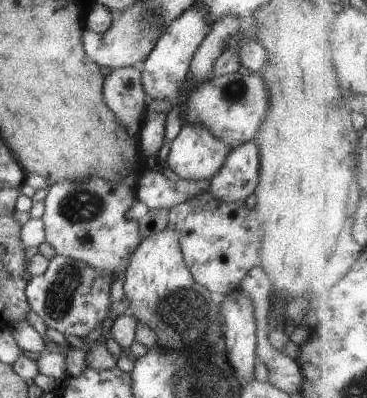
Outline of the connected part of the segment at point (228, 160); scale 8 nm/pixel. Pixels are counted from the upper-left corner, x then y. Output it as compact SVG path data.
M253 141L231 148L221 167L212 175L207 191L224 202L243 201L258 180L258 147Z

